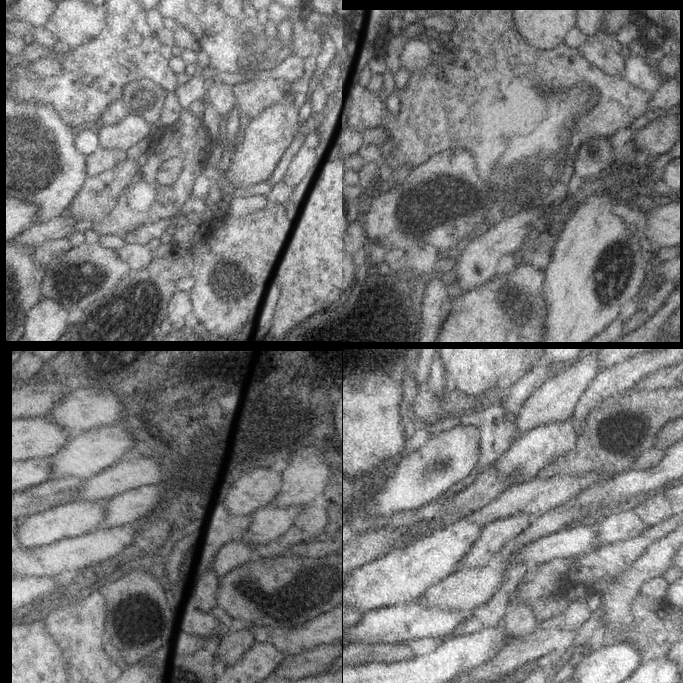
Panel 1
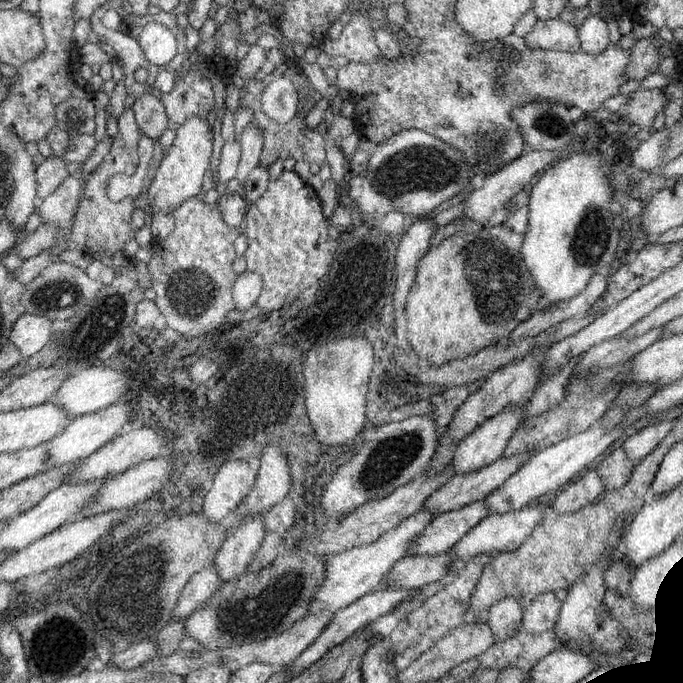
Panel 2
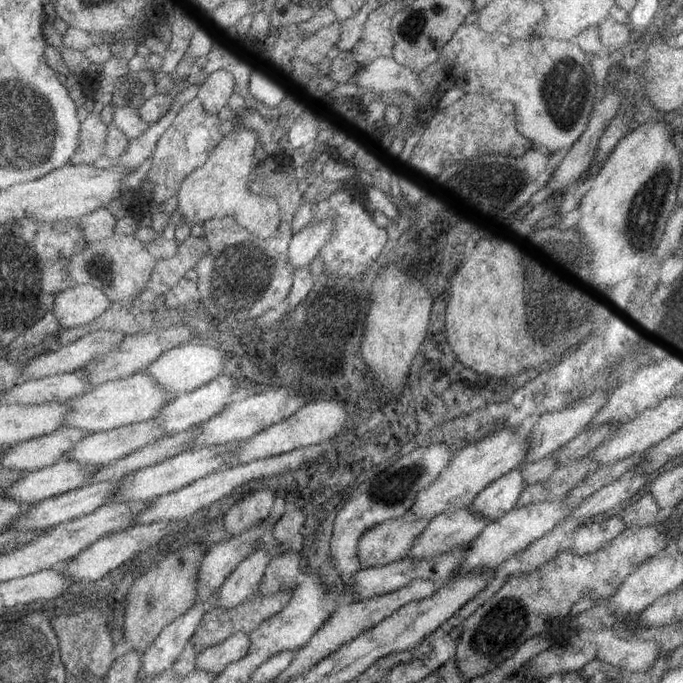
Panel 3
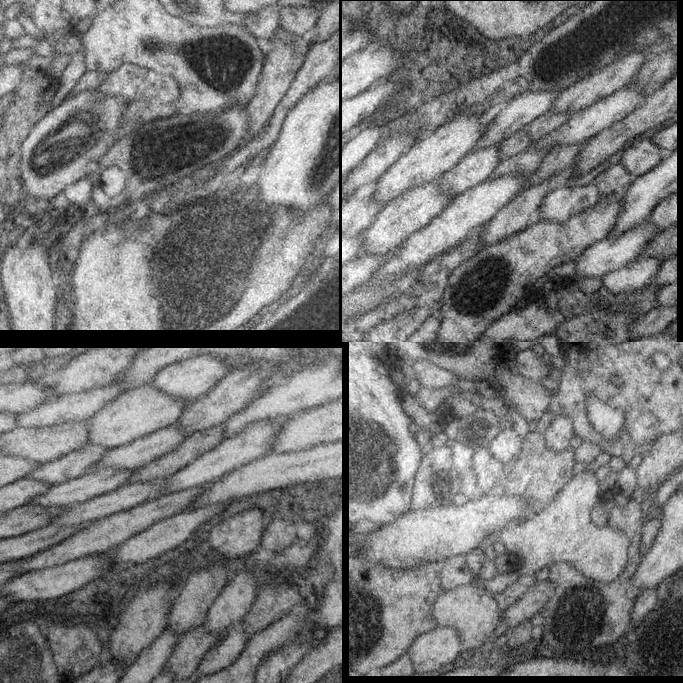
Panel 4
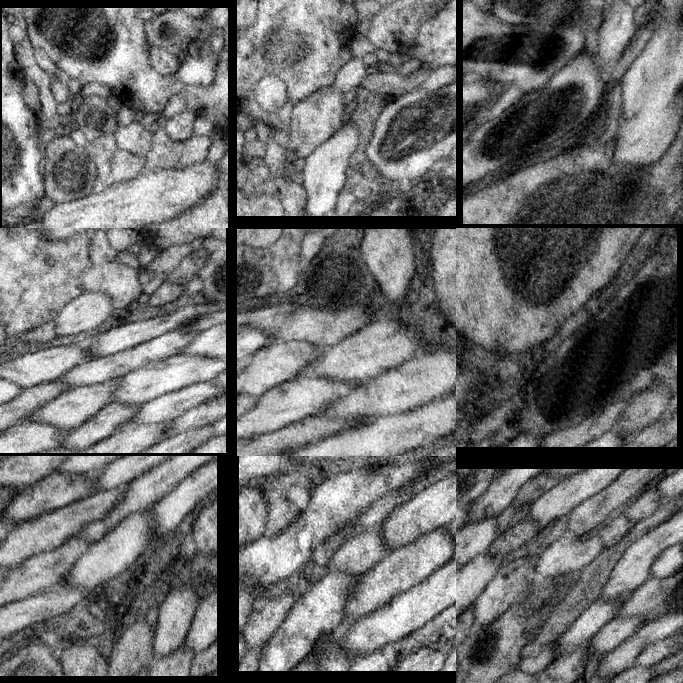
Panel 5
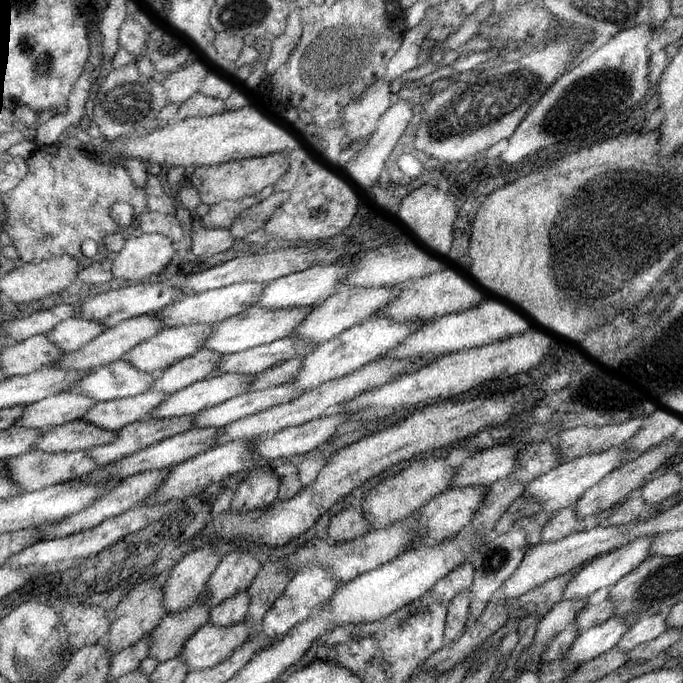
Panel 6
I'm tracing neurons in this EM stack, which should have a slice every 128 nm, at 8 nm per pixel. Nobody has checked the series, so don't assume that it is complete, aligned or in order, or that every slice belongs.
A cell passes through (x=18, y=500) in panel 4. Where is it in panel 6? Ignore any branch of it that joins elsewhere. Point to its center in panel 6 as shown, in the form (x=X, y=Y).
(x=112, y=415)

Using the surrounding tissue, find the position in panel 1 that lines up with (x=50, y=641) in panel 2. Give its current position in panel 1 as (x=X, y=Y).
(x=128, y=620)

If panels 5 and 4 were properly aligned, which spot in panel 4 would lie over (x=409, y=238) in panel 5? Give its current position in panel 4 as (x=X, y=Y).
(x=55, y=247)

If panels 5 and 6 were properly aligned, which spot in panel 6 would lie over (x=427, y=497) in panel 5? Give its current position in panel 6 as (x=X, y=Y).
(x=421, y=464)

